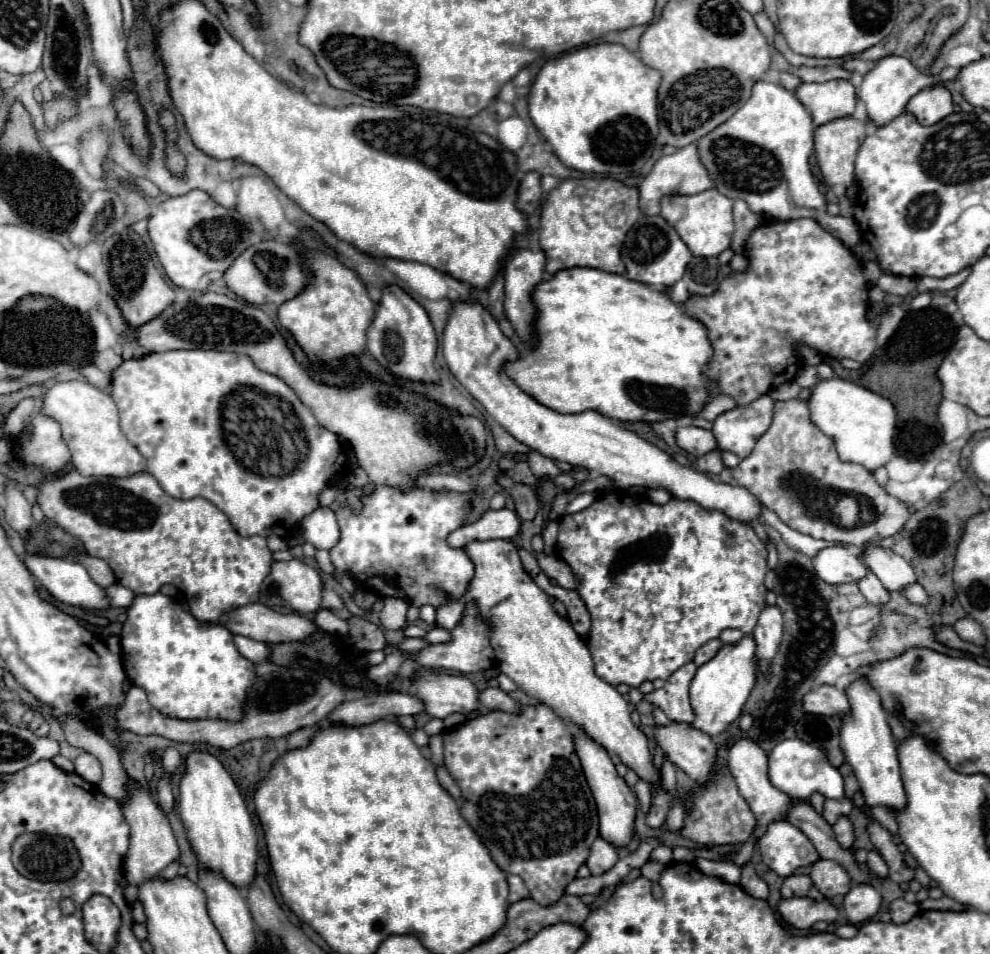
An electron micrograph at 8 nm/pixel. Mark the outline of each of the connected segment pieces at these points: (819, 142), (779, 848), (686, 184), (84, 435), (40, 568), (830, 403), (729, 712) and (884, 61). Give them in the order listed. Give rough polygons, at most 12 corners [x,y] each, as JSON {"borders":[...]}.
{"borders":[[[853,116],[815,130],[815,156],[824,182],[852,217],[847,198],[857,148],[867,136]],[[771,822],[757,844],[783,878],[819,860],[789,822]],[[697,144],[661,156],[639,186],[647,214],[667,194],[715,188]],[[55,382],[43,412],[61,424],[79,474],[127,478],[145,458],[113,398]],[[69,558],[23,562],[59,602],[109,608],[105,590]],[[817,380],[811,422],[843,462],[895,456],[893,404],[849,380]],[[751,634],[725,644],[691,682],[695,728],[719,736],[759,672]],[[905,56],[877,60],[859,98],[875,126],[929,82]]]}

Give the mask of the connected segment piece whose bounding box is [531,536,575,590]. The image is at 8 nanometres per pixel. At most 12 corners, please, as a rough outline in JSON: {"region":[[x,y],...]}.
{"region":[[541,536],[531,540],[541,570],[561,588],[575,590],[569,564],[543,552]]}

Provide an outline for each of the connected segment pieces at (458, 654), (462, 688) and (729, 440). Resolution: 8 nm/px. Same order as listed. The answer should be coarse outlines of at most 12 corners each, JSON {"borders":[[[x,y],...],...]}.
{"borders":[[[471,602],[455,640],[413,654],[423,666],[487,670],[493,648]],[[419,672],[413,684],[433,718],[479,708],[465,676]],[[765,394],[713,422],[719,450],[749,456],[773,422]]]}

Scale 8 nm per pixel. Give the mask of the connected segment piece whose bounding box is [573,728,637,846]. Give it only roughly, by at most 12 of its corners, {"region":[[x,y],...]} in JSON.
{"region":[[575,732],[599,834],[615,846],[633,836],[637,798],[609,752]]}

